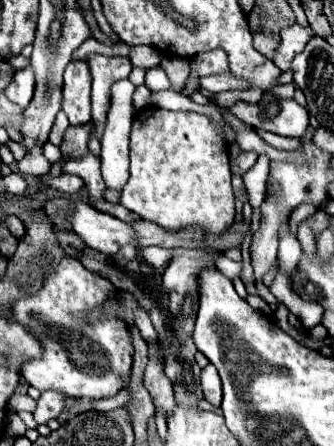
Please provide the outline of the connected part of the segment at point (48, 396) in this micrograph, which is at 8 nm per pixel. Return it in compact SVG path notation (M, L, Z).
M54 390L42 392L42 396L38 398L38 406L34 410L36 424L46 424L50 418L58 418L64 408L64 400L66 396L60 392L54 392Z

